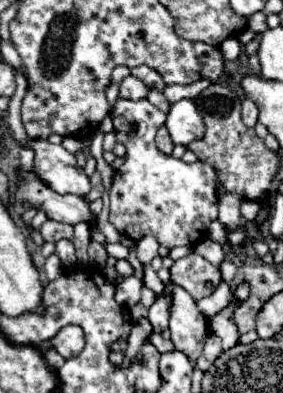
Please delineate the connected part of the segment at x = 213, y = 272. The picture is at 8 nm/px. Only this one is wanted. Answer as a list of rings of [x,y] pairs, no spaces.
[[[191,252],[185,258],[175,260],[169,272],[171,272],[171,280],[183,286],[195,300],[213,294],[223,280],[221,270],[203,256],[199,256],[197,252]]]

